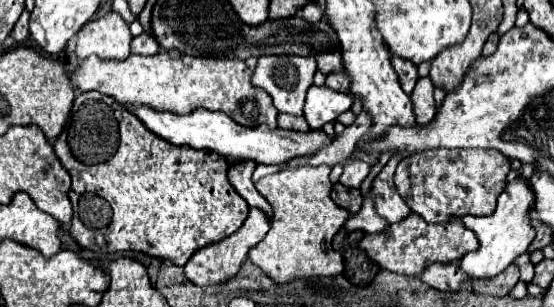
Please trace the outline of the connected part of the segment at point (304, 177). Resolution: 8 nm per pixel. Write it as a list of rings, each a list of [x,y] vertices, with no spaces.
[[[306,165],[266,175],[256,185],[258,193],[272,203],[274,219],[266,237],[250,251],[250,261],[278,285],[294,279],[336,277],[344,271],[342,255],[332,249],[332,239],[342,229],[350,213],[330,199],[332,183],[328,175],[328,165]]]

